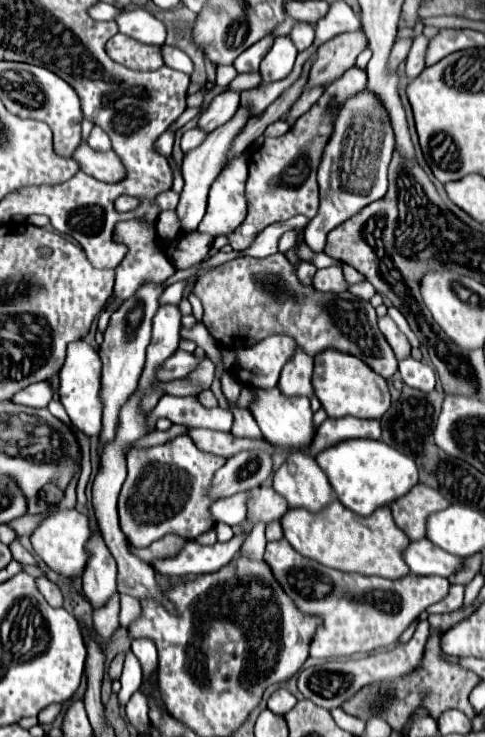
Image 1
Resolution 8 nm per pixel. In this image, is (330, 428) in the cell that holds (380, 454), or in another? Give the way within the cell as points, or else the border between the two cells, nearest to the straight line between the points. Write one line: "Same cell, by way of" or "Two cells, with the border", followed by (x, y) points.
Two cells, with the border (315, 458), (321, 451), (336, 446), (340, 442), (346, 442), (349, 439), (365, 438), (380, 440)

